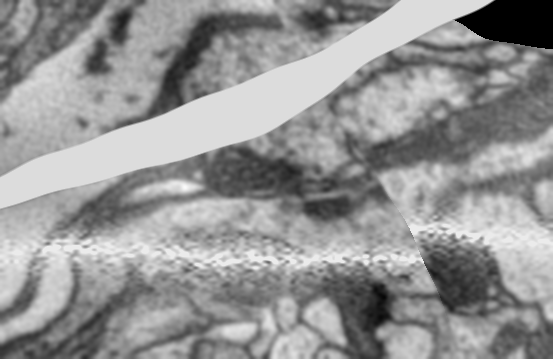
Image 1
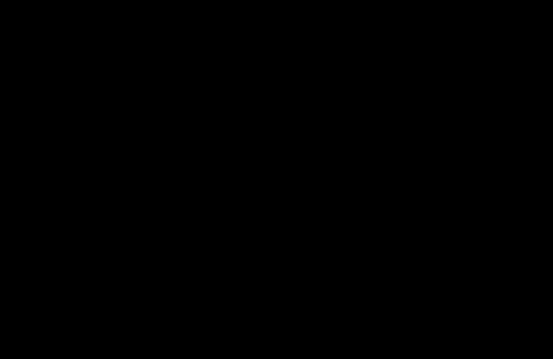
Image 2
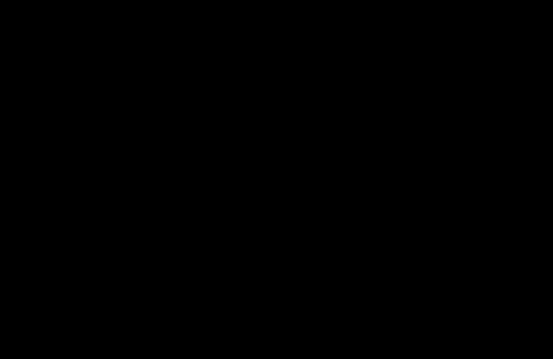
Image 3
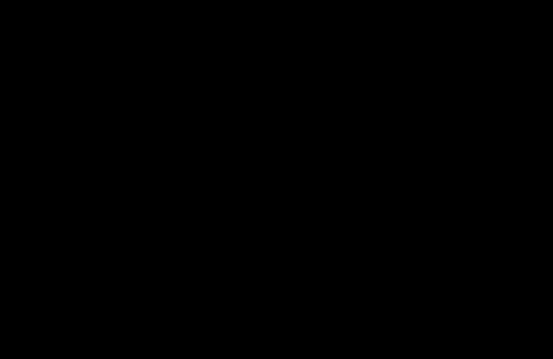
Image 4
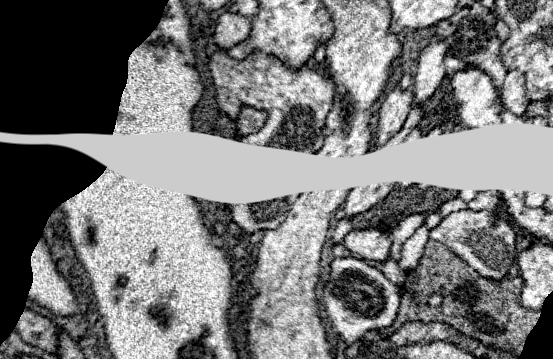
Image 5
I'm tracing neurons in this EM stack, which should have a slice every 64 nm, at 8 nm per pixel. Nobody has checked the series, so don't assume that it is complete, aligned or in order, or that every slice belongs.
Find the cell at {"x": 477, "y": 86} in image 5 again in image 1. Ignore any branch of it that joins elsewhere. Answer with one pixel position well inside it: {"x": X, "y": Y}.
{"x": 405, "y": 348}

